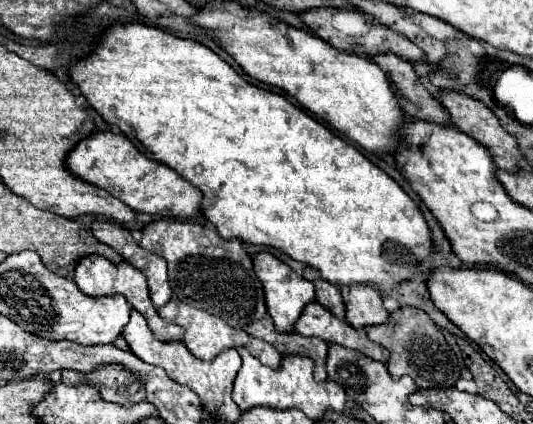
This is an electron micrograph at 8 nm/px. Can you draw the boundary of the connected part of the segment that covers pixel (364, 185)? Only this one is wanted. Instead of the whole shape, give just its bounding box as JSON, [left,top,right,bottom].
[69,22,433,290]

